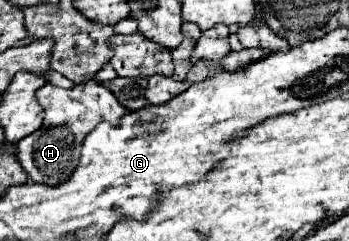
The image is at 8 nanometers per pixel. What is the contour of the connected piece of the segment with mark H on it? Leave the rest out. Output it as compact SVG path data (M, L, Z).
M97 81L81 83L71 91L45 85L37 91L37 101L45 109L45 121L39 131L17 143L17 159L21 167L27 171L33 183L43 185L61 185L71 177L75 167L79 165L79 153L83 139L95 129L101 121L111 121L119 125L121 117L127 113L125 107L115 99L115 95Z

